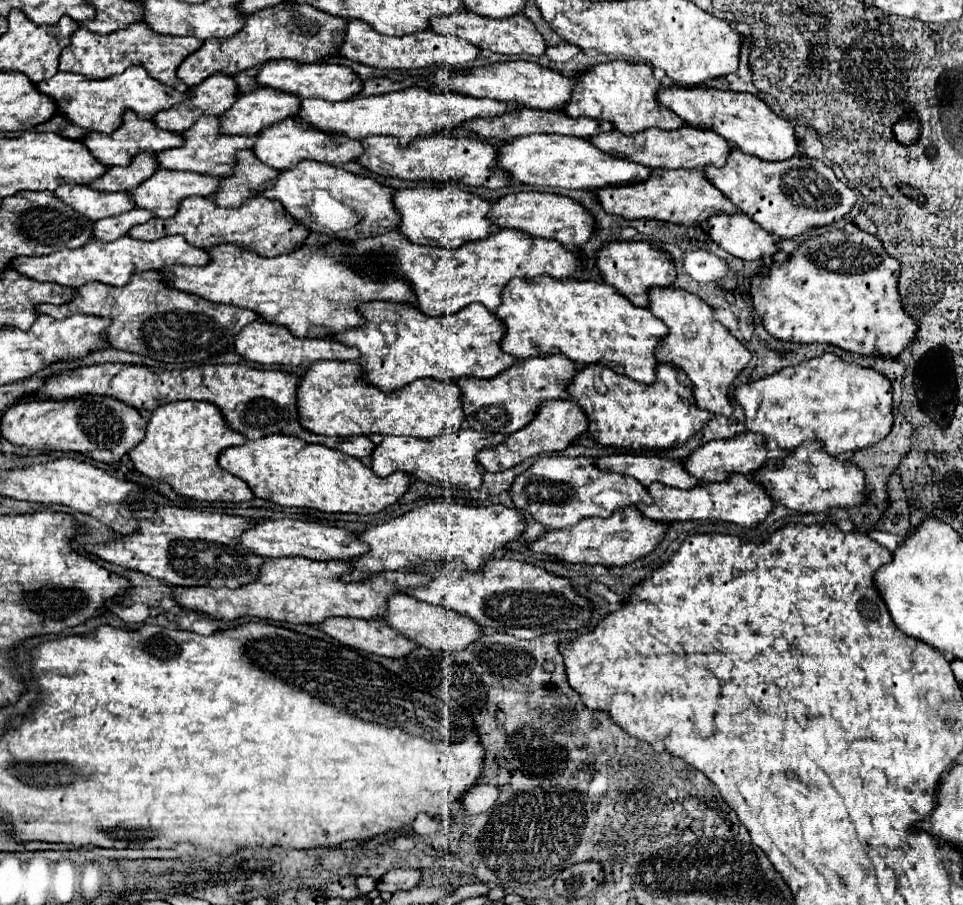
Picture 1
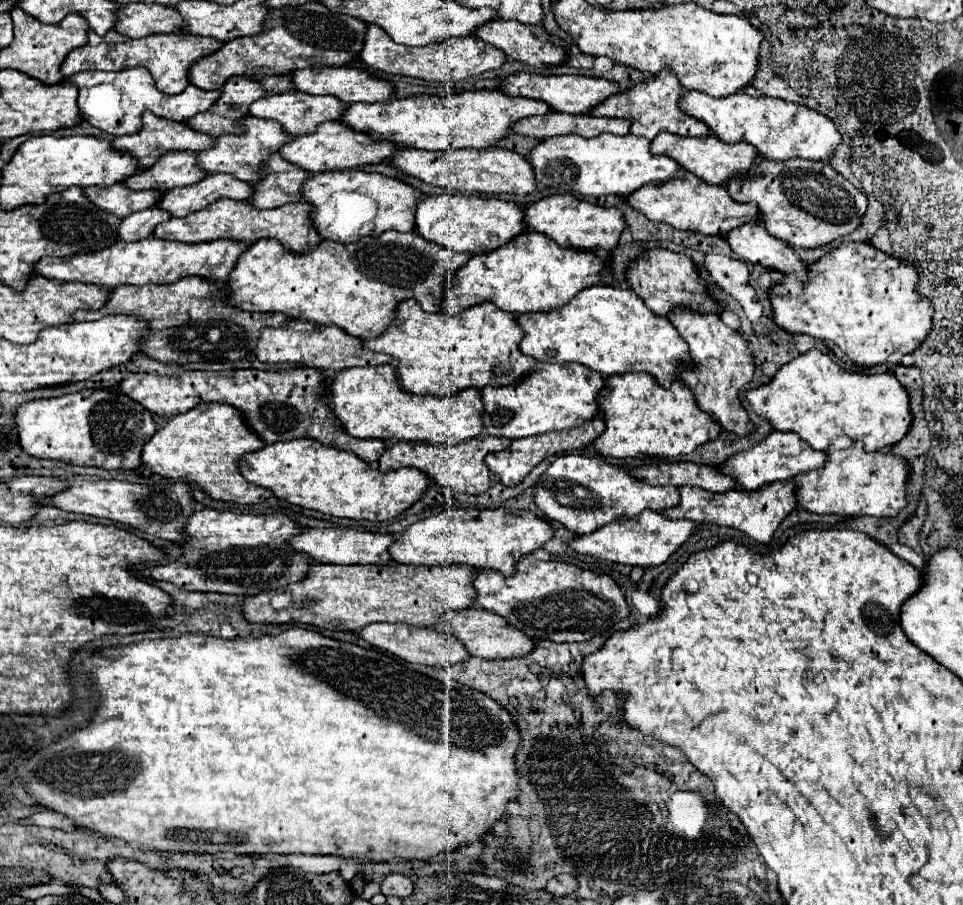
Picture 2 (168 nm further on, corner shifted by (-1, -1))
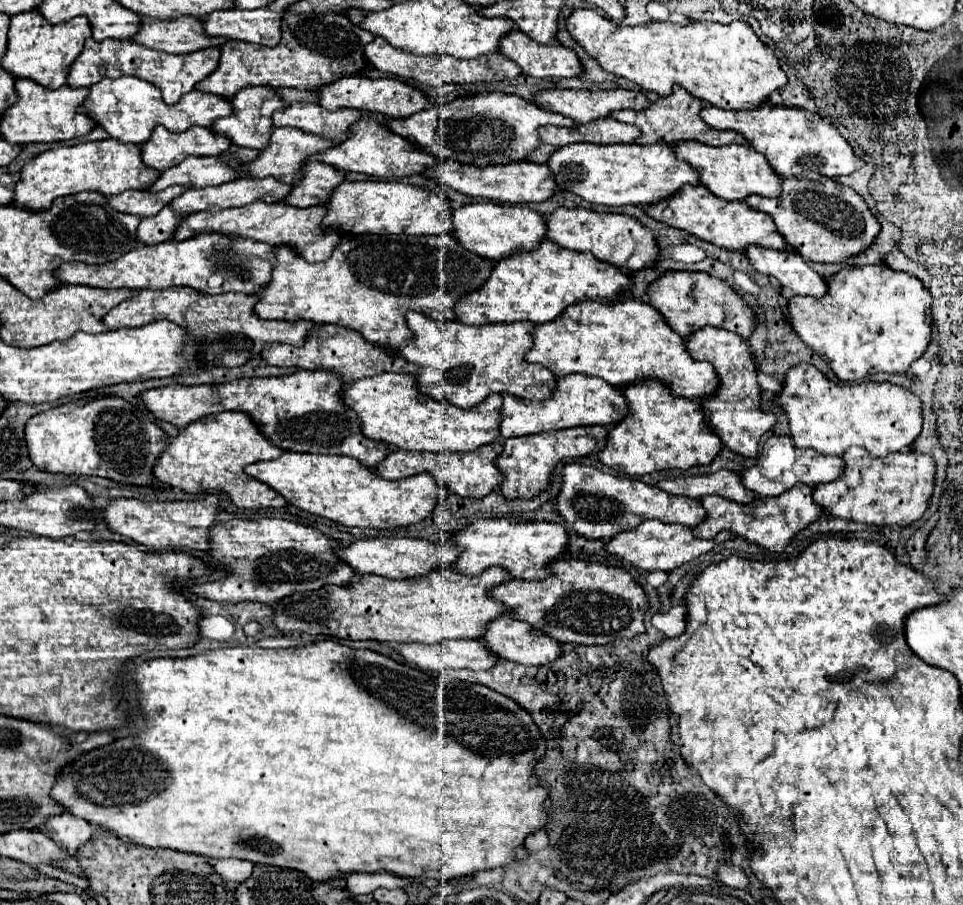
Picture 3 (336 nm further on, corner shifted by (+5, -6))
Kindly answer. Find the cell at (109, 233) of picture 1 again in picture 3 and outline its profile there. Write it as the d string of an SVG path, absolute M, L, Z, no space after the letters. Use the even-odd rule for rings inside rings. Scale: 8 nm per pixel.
M165 206L157 216L153 218L145 218L139 224L137 236L141 238L143 244L161 244L173 238L177 226L181 224L183 216L175 214L171 206Z

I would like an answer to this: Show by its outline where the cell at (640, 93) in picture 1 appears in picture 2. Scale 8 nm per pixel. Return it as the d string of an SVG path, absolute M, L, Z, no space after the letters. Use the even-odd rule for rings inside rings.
M669 69L659 71L653 77L643 79L641 83L633 83L627 87L627 91L619 91L611 97L607 97L603 103L595 105L589 115L593 117L619 117L619 119L627 119L631 121L631 133L645 137L645 139L653 139L659 131L669 131L675 135L691 135L691 137L703 137L709 135L709 127L697 119L691 119L689 115L683 115L679 111L679 97L683 93L681 83L677 81L677 77L673 77L673 73L669 73Z

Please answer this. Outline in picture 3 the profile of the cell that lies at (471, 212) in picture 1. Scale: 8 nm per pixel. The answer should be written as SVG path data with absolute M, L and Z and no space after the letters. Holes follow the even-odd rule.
M475 202L453 210L453 230L455 238L467 246L467 250L475 250L475 254L483 254L483 258L503 260L513 256L515 252L531 252L547 238L547 220L539 212L525 206L501 206L493 202Z

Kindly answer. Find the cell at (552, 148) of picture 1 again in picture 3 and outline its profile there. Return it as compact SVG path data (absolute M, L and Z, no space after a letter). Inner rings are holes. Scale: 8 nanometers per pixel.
M579 142L559 148L549 158L549 168L557 180L559 190L567 190L585 202L599 206L641 204L649 206L673 196L681 186L699 186L699 172L675 156L675 148L667 144L641 146L641 144L589 144Z

